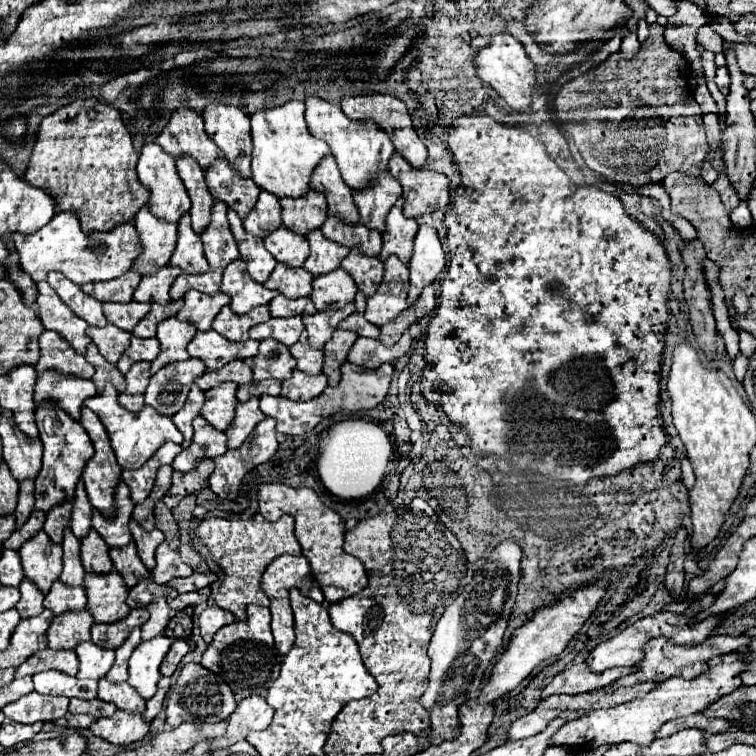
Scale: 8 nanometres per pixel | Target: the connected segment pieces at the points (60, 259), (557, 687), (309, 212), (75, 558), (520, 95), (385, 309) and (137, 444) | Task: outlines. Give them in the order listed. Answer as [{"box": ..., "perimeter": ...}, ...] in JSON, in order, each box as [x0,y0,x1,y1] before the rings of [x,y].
[{"box":[10,210,138,286],"perimeter":[[[60,210],[38,232],[34,232],[34,234],[20,234],[18,232],[18,234],[12,234],[10,240],[14,242],[14,248],[18,252],[20,270],[26,272],[34,282],[46,280],[48,272],[52,272],[52,270],[62,272],[68,280],[72,280],[74,284],[80,284],[80,286],[86,284],[86,282],[94,282],[94,280],[112,280],[112,278],[118,278],[124,272],[128,272],[132,262],[138,258],[138,234],[134,232],[134,224],[132,222],[120,224],[118,228],[114,228],[110,232],[88,232],[86,234],[80,228],[80,220],[78,220],[74,210]]]},{"box":[542,664,636,698],"perimeter":[[[576,664],[560,674],[554,676],[554,680],[542,690],[542,698],[548,698],[552,694],[582,694],[582,692],[592,692],[598,688],[604,688],[618,680],[624,674],[634,672],[636,668],[610,668],[602,674],[590,672],[584,664]]]},{"box":[280,190,326,234],"perimeter":[[[308,190],[300,198],[280,198],[282,206],[282,222],[286,228],[304,234],[312,228],[320,228],[322,220],[326,220],[326,198],[316,190]]]},{"box":[60,528,84,586],"perimeter":[[[70,528],[64,530],[64,570],[60,574],[60,580],[68,586],[82,586],[84,580],[84,566],[80,562],[80,540],[72,534]]]},{"box":[474,34,534,112],"perimeter":[[[494,34],[486,46],[482,46],[474,58],[478,78],[492,86],[516,112],[530,110],[530,94],[534,86],[534,64],[524,52],[524,46],[510,34]]]},{"box":[366,256,408,326],"perimeter":[[[388,256],[384,260],[384,278],[376,294],[368,298],[366,320],[376,326],[394,320],[398,312],[408,308],[406,296],[408,296],[408,266],[400,262],[398,256]]]},{"box":[84,384,184,470],"perimeter":[[[106,384],[106,388],[100,394],[92,396],[92,398],[86,398],[84,404],[104,424],[104,428],[110,436],[110,444],[112,444],[112,450],[116,454],[116,460],[122,468],[128,468],[128,470],[140,468],[160,448],[160,444],[164,444],[166,440],[172,440],[176,444],[182,444],[182,440],[184,440],[180,430],[174,426],[172,418],[156,412],[152,406],[144,406],[140,412],[130,412],[124,406],[120,406],[118,392],[112,384]]]}]

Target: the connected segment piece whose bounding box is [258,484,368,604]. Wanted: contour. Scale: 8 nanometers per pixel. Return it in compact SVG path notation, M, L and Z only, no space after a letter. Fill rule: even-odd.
M262 484L258 488L258 512L266 520L278 520L282 514L290 514L295 520L295 536L302 546L302 554L308 558L312 566L312 574L318 586L324 592L326 602L340 602L348 596L354 596L368 584L368 576L364 564L344 552L344 520L330 508L322 504L318 494L312 488L290 488L286 484Z

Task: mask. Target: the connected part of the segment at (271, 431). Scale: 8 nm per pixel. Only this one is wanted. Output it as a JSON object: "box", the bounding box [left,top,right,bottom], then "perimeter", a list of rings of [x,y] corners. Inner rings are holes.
{"box":[208,418,276,500],"perimeter":[[[264,418],[240,448],[228,450],[224,456],[214,458],[216,468],[208,480],[208,486],[220,498],[234,500],[244,474],[256,468],[258,464],[268,462],[276,454],[276,450],[276,420]]]}

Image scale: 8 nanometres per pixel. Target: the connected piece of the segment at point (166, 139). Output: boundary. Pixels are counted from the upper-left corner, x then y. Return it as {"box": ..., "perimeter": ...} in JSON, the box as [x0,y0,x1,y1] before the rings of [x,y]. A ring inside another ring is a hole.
{"box":[156,106,220,168],"perimeter":[[[180,106],[172,112],[168,124],[156,140],[172,156],[194,156],[202,168],[208,168],[220,156],[218,146],[204,130],[202,116],[188,106]]]}

